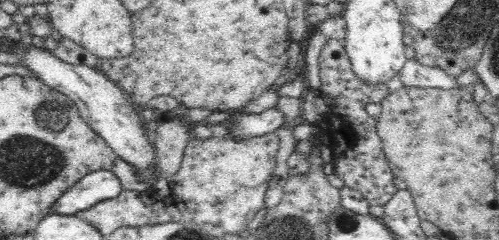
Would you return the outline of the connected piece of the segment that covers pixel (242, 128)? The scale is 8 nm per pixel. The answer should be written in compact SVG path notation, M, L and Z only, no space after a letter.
M274 107L259 114L236 114L228 125L228 133L236 139L248 139L278 131L284 125L284 113Z

